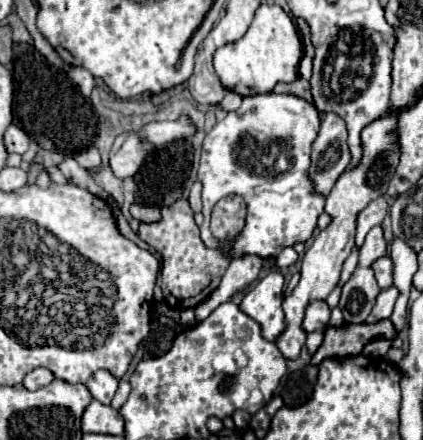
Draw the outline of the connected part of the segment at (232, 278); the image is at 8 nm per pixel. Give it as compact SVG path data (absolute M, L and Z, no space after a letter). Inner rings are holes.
M240 255L240 257L234 257L218 285L218 289L204 301L196 307L196 319L202 321L206 319L218 305L226 303L236 291L244 289L246 285L250 285L258 273L262 269L262 257L258 255Z

